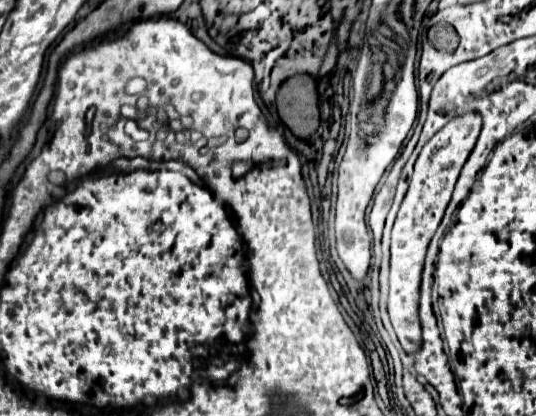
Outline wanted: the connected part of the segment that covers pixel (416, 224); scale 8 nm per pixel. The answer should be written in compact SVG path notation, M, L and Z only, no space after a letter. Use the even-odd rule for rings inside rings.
M477 111L465 113L461 117L451 119L443 129L439 129L429 143L421 149L415 173L409 183L409 191L401 203L399 215L391 233L391 273L389 273L389 317L391 325L407 353L419 347L421 339L421 323L419 323L419 279L423 271L423 259L431 237L435 235L443 213L451 201L451 193L455 189L457 177L471 155L477 137L481 133L481 115Z

